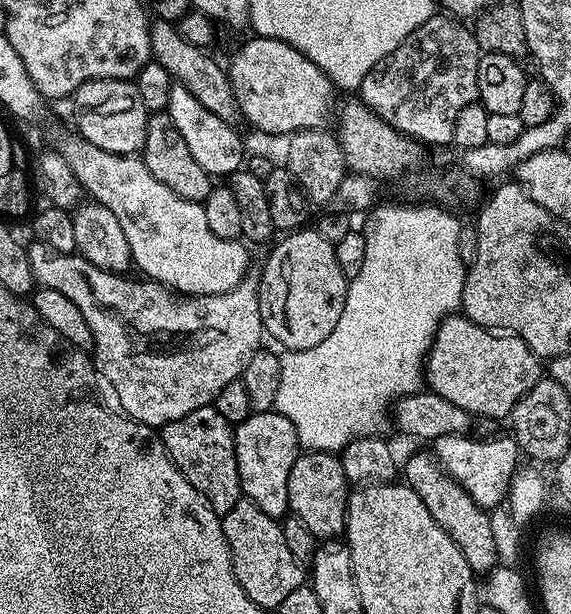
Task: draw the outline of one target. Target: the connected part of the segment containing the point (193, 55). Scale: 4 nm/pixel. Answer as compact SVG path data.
M162 21L156 22L151 28L151 53L154 62L165 65L172 80L187 87L189 93L193 93L193 97L197 97L197 101L201 101L201 105L209 109L209 113L221 117L221 121L232 125L240 122L239 103L231 88L231 80L228 79L226 70L222 66L219 68L218 61L207 55L211 53L197 45L189 45L189 41L181 37L176 26Z

